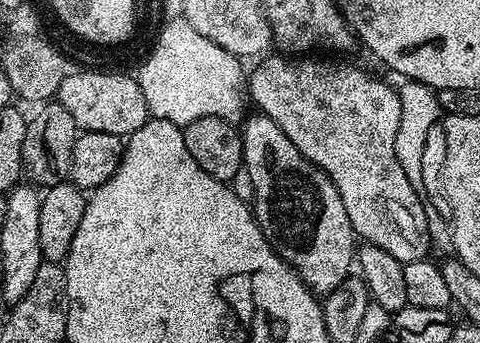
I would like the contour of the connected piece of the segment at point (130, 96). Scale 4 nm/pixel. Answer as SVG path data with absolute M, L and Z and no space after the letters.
M71 70L60 81L57 102L72 115L75 125L82 131L112 133L128 137L140 129L151 118L144 93L133 74L121 75L118 71L74 71Z

